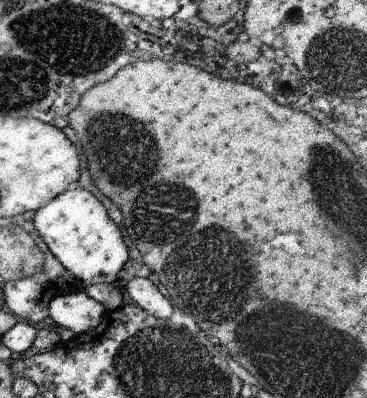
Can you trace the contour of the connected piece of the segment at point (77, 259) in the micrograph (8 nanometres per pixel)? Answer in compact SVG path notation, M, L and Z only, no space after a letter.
M77 188L59 194L29 219L52 254L66 268L69 277L85 285L119 282L118 272L128 264L128 248L122 232L112 222L106 208L88 190Z

